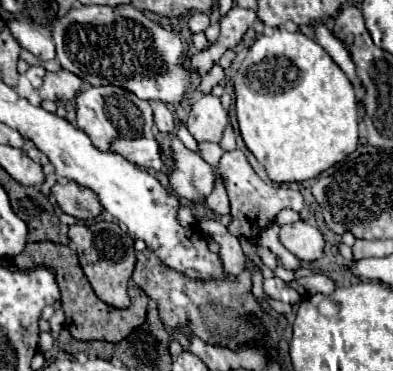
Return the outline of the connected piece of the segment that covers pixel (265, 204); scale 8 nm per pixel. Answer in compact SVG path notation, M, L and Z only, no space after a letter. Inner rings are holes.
M232 150L232 152L224 152L218 172L222 172L222 176L226 178L226 190L228 190L228 198L230 198L230 210L232 210L232 224L228 226L230 234L234 236L248 236L254 238L258 236L258 232L262 228L266 228L276 214L282 208L292 208L296 212L302 210L304 200L302 194L296 190L290 189L287 184L266 184L258 178L258 174L254 172L254 168L250 166L250 162L246 160L246 156L240 150Z

